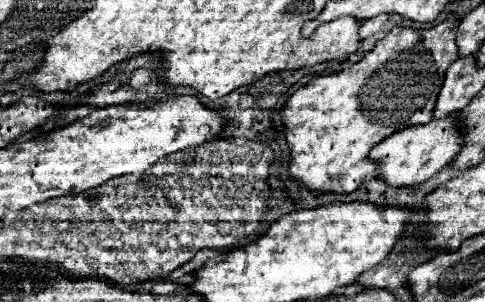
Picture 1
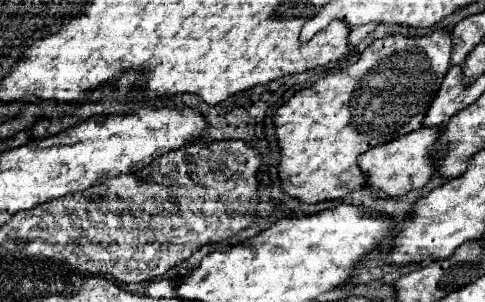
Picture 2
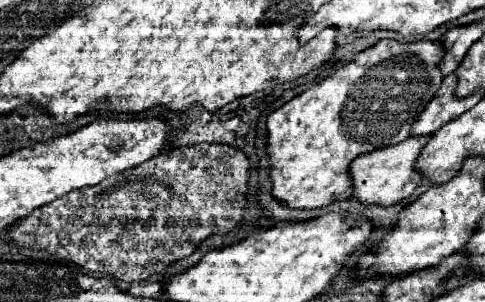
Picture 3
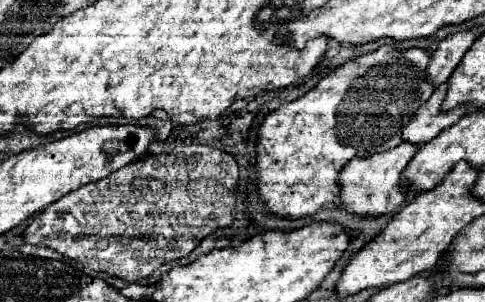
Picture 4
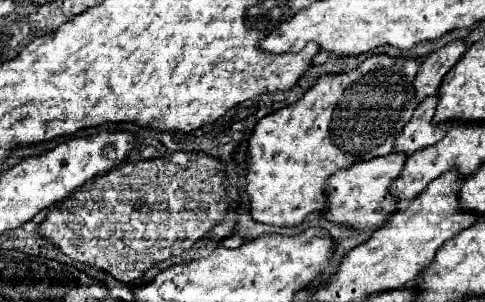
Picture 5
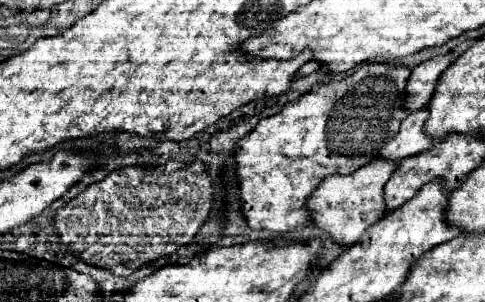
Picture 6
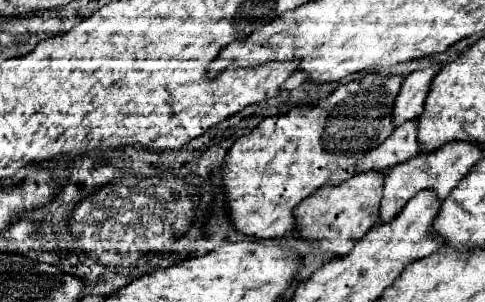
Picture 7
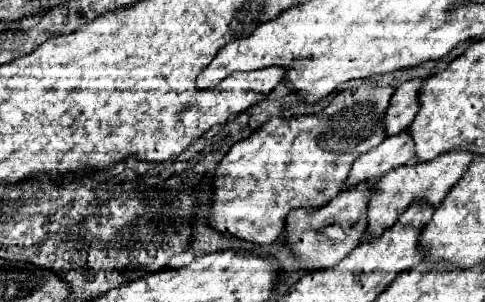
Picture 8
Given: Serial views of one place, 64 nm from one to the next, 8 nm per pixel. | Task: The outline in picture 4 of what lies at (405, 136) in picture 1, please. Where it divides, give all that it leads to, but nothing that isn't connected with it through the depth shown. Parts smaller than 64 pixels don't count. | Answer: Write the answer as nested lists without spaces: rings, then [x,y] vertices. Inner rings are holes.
[[[400,144],[384,154],[374,154],[370,158],[352,158],[338,176],[340,186],[340,210],[348,214],[356,214],[362,218],[378,218],[384,214],[394,214],[406,202],[406,188],[400,182],[400,176],[416,154],[418,148],[408,148],[408,144]]]

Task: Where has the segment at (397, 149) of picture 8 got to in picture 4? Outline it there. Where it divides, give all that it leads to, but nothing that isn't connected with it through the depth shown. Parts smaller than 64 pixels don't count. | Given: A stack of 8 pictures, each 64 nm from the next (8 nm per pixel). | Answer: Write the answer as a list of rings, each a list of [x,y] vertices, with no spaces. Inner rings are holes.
[[[446,84],[436,88],[434,94],[430,96],[430,100],[424,102],[416,110],[414,118],[410,120],[410,124],[402,132],[404,142],[418,144],[418,146],[426,144],[426,142],[434,140],[442,130],[456,124],[468,112],[468,108],[454,108],[452,112],[440,112],[440,104],[444,102],[444,94],[446,94]]]

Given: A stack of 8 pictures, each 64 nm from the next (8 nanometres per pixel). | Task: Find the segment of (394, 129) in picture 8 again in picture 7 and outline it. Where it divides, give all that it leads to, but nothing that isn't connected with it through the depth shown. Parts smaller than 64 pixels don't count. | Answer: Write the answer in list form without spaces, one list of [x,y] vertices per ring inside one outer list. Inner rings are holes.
[[[434,64],[426,70],[412,72],[410,76],[404,78],[402,88],[394,100],[394,110],[392,110],[394,128],[398,128],[398,124],[402,126],[404,122],[420,116],[420,112],[424,110],[424,100],[426,100],[428,88],[430,88],[430,80],[436,76],[436,72],[440,68],[442,68],[442,64]]]

